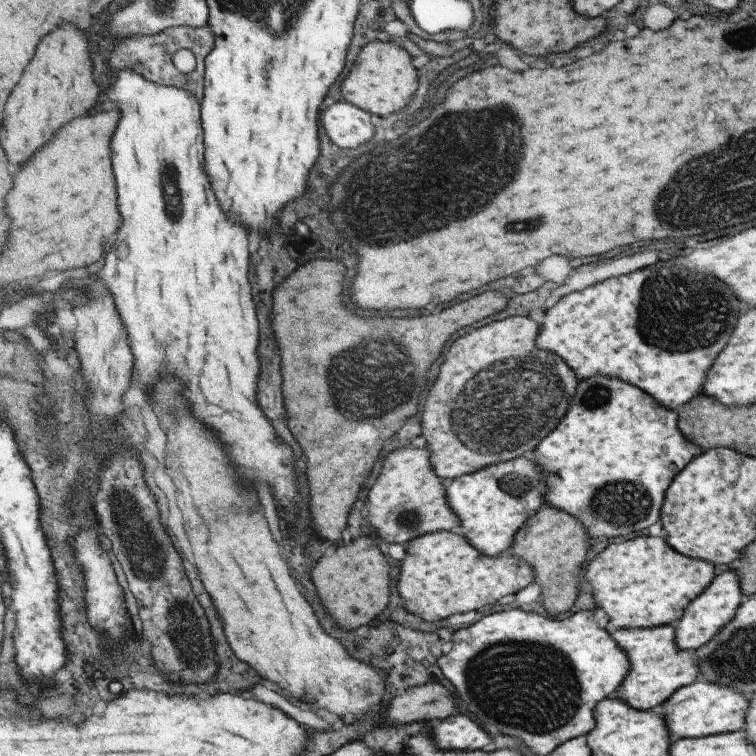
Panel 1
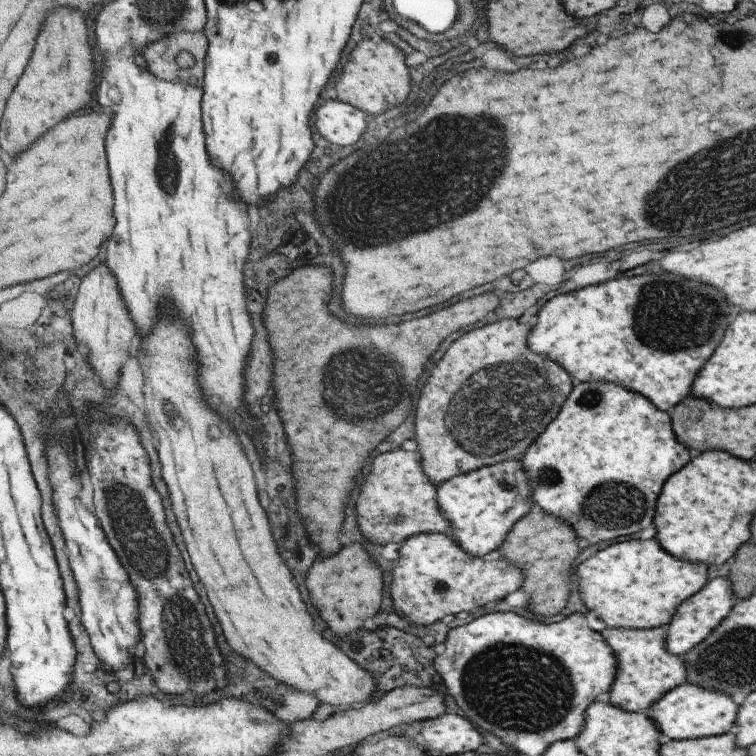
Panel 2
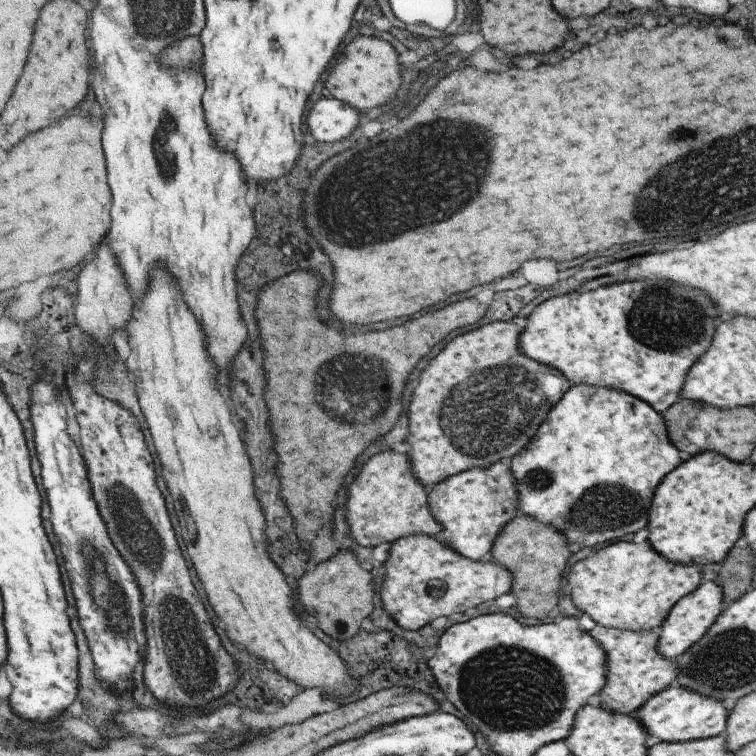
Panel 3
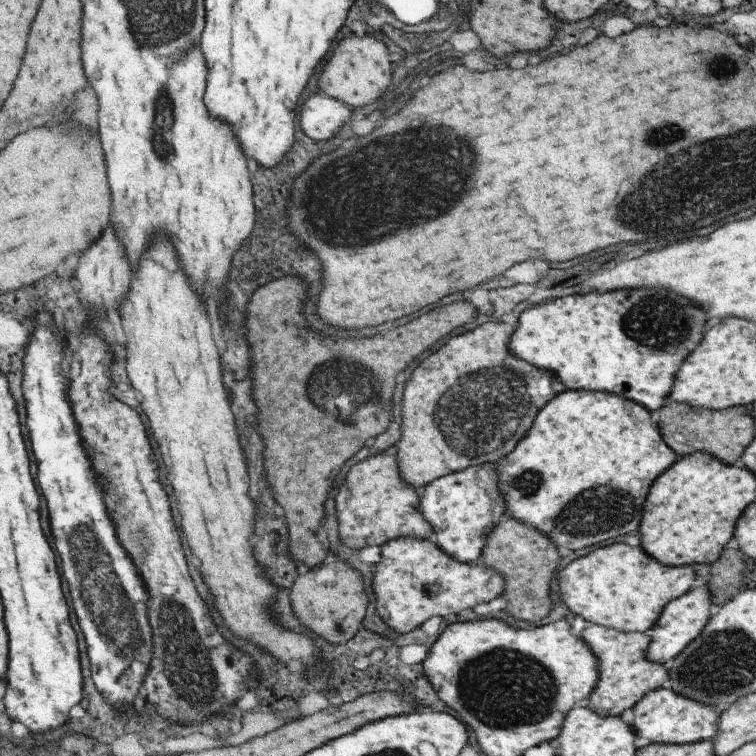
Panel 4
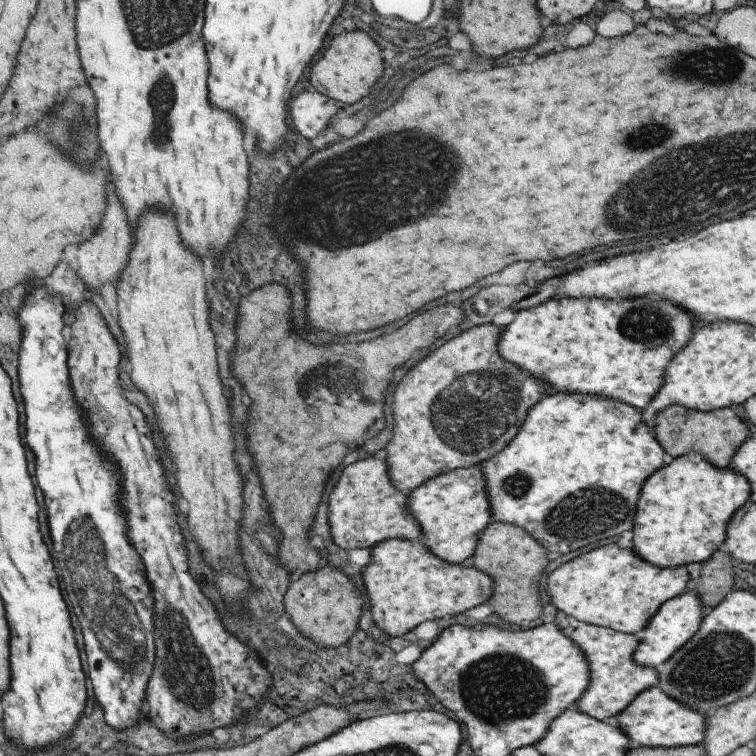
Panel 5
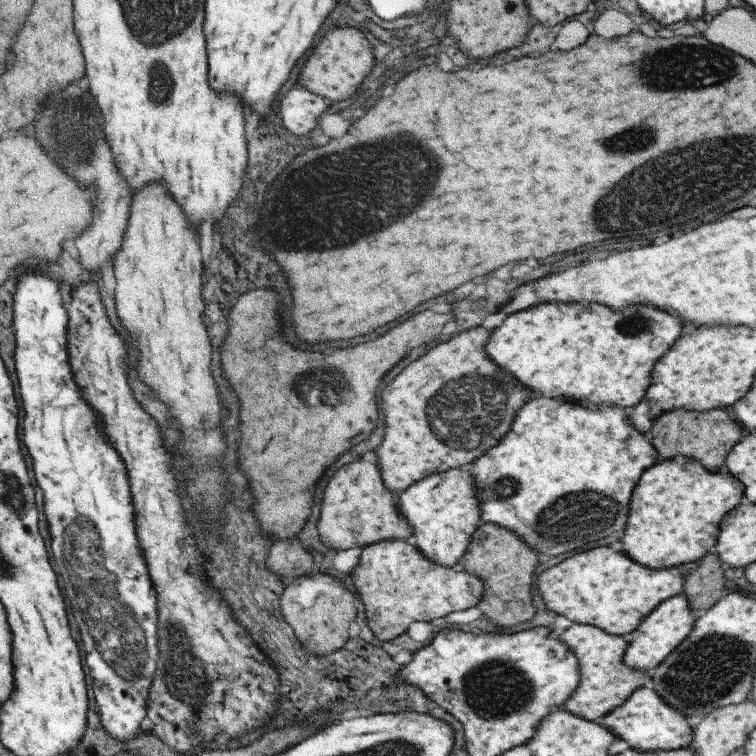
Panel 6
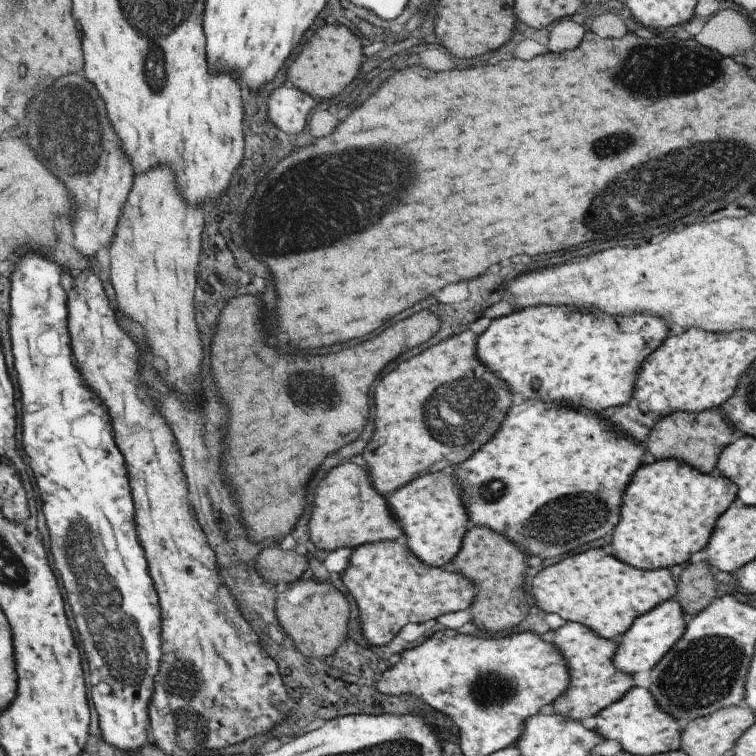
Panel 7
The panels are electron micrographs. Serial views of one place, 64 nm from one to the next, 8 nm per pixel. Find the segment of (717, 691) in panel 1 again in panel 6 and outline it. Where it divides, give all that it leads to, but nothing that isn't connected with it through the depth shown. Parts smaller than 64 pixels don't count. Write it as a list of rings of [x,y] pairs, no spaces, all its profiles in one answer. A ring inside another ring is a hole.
[[[639,687],[631,693],[627,702],[599,719],[619,740],[627,742],[638,751],[668,751],[687,747],[692,741],[693,723],[675,707],[669,706],[652,688]]]

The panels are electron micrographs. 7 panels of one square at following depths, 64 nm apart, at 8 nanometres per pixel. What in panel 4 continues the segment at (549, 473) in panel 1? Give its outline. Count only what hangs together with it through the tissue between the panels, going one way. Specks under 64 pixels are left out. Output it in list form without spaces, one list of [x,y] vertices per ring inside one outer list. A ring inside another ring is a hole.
[[[567,390],[559,398],[554,398],[553,401],[548,402],[534,422],[535,430],[531,430],[531,434],[521,444],[518,444],[519,448],[517,450],[508,454],[497,464],[500,466],[498,472],[500,474],[500,487],[508,504],[507,518],[515,517],[537,527],[548,534],[556,542],[559,549],[567,548],[567,550],[572,551],[585,548],[585,546],[595,546],[595,544],[601,544],[605,540],[613,540],[617,536],[623,536],[623,534],[638,530],[640,518],[644,511],[644,508],[641,508],[641,506],[644,506],[643,498],[646,498],[652,482],[679,458],[676,452],[671,450],[666,442],[663,442],[655,416],[638,402],[633,402],[631,399],[607,391]]]

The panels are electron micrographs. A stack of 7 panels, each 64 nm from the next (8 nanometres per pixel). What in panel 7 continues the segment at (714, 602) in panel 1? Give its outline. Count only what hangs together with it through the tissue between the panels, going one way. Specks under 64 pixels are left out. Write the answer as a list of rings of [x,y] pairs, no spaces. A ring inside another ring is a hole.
[[[675,598],[664,600],[635,618],[630,628],[615,639],[618,648],[612,663],[616,669],[630,675],[652,670],[657,661],[682,637],[685,629],[686,620],[679,601]]]

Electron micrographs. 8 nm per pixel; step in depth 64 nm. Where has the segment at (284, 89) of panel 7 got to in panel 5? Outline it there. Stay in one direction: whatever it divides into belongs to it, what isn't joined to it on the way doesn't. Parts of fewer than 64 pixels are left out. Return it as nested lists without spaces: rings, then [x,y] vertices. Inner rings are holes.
[[[306,91],[291,104],[290,117],[293,129],[307,138],[317,138],[341,110],[339,101],[321,94],[319,91]]]

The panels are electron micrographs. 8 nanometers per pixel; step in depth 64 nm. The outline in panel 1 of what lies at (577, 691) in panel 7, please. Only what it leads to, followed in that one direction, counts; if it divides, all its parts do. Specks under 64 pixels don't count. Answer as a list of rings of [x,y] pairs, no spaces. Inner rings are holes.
[[[672,625],[654,626],[646,629],[619,629],[611,636],[627,654],[630,663],[628,676],[620,685],[619,694],[616,695],[620,701],[626,702],[630,707],[640,711],[658,710],[678,688],[699,680],[698,662],[692,657],[691,651],[680,649],[675,644]]]

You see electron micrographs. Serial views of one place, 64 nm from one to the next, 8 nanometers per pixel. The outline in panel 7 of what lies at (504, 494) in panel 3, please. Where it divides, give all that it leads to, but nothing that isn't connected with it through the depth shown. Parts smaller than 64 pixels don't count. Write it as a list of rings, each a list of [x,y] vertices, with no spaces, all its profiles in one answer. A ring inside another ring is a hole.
[[[452,469],[416,478],[387,496],[391,513],[406,532],[404,540],[429,566],[447,566],[462,552],[464,539],[472,527],[470,512],[463,496],[464,486],[458,474]]]

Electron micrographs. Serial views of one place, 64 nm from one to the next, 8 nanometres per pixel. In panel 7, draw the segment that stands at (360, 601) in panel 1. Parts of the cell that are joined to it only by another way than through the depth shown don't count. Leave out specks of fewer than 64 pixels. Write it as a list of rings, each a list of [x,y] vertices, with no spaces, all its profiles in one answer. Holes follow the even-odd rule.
[[[313,578],[293,581],[279,596],[277,610],[285,630],[295,638],[299,650],[303,650],[303,654],[310,659],[327,658],[329,654],[335,654],[337,648],[343,644],[343,640],[347,640],[351,602],[333,584]]]

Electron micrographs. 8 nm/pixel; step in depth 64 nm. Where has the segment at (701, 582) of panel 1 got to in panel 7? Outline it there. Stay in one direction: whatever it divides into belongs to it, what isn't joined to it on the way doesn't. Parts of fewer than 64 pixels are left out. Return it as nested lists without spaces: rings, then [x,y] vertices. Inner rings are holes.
[[[596,548],[534,572],[532,594],[548,613],[588,626],[613,641],[630,628],[635,618],[660,602],[675,598],[676,582],[667,569],[641,570],[615,558],[609,550]]]

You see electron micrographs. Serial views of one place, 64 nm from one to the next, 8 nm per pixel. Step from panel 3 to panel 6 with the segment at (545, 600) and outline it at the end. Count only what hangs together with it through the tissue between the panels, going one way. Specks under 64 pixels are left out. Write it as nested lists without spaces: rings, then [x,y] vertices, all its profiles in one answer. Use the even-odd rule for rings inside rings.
[[[485,523],[472,536],[470,550],[466,554],[465,570],[479,575],[486,584],[486,594],[478,604],[485,618],[503,628],[531,622],[538,613],[533,604],[535,570],[539,566],[539,552],[515,531],[495,523]]]

